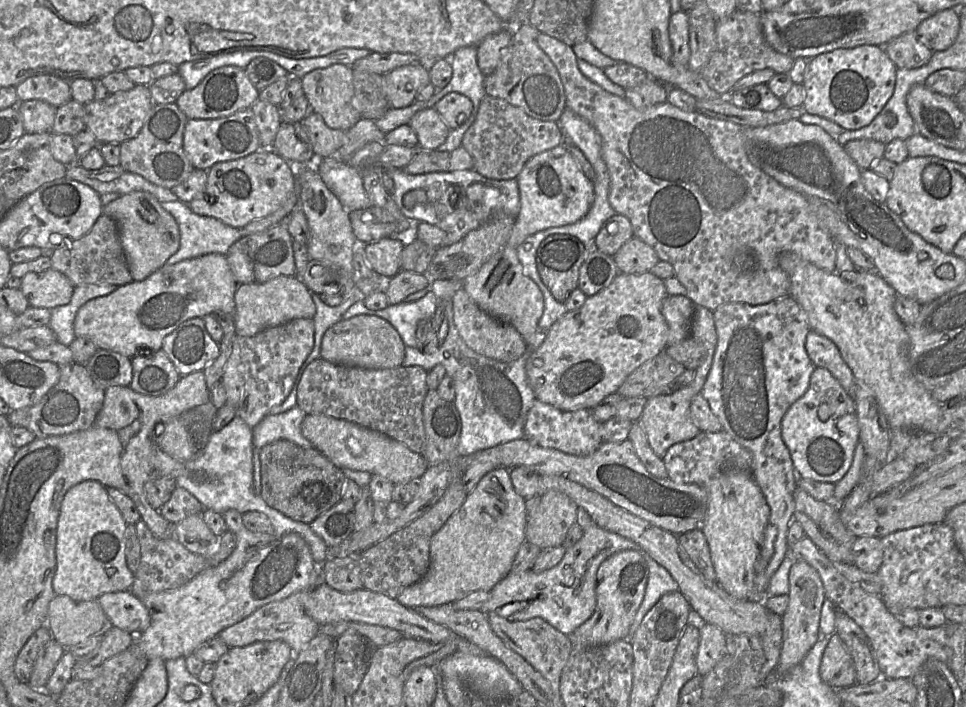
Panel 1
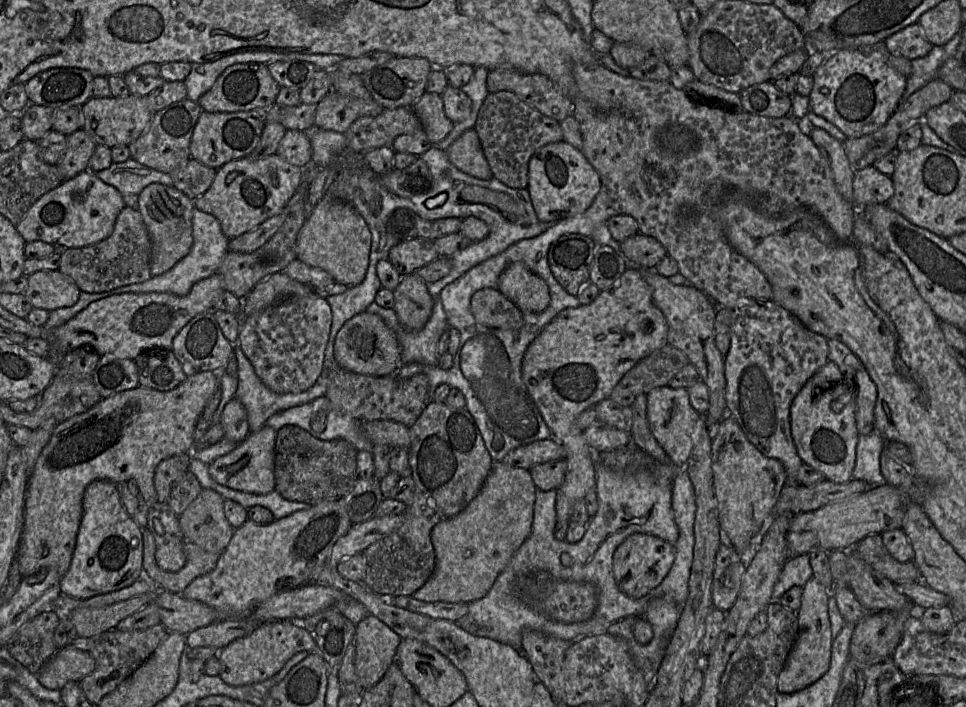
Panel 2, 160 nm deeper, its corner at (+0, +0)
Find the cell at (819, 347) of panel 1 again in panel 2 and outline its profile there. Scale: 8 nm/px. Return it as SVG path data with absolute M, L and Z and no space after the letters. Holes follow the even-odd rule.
M835 339L827 340L828 344L828 361L837 364L844 379L844 387L847 385L853 392L856 402L856 427L860 435L868 435L875 430L874 425L874 407L877 399L877 388L872 379L870 378L865 367L857 356L841 341Z

